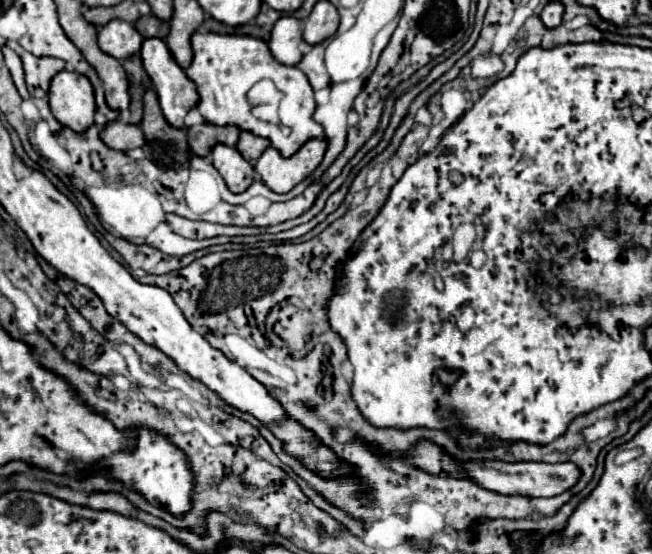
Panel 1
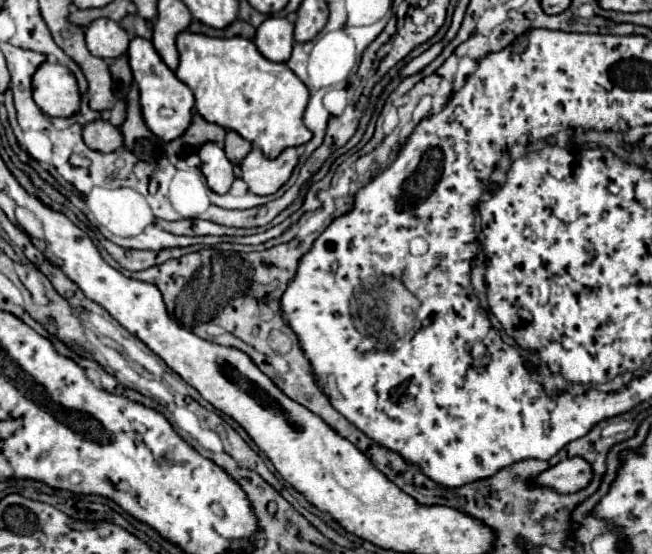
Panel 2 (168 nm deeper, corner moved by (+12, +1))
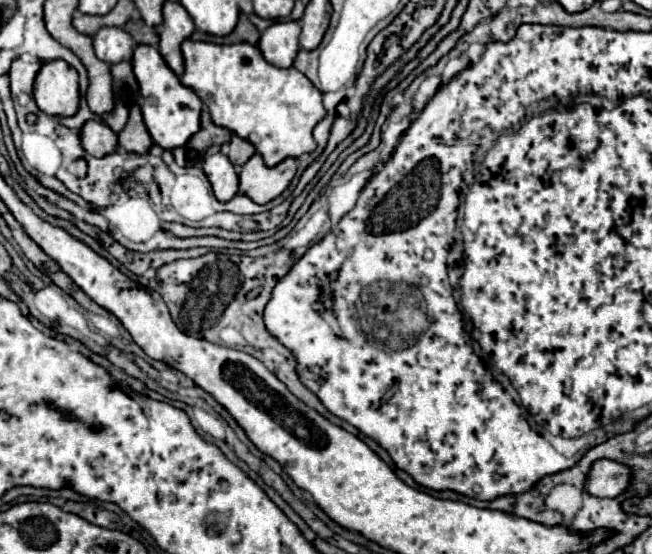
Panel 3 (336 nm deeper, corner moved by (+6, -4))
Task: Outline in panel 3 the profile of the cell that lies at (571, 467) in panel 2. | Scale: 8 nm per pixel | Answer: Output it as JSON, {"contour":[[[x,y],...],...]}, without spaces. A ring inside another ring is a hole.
{"contour":[[[598,460],[586,476],[586,490],[598,498],[614,498],[628,486],[630,470],[624,464],[612,460]]]}

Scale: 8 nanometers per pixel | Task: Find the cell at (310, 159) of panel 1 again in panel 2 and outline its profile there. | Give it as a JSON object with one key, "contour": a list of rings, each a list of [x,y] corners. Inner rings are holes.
{"contour":[[[252,147],[240,165],[242,181],[254,195],[272,195],[290,179],[296,163],[298,153],[294,147],[284,149],[276,159],[266,159],[260,149]]]}

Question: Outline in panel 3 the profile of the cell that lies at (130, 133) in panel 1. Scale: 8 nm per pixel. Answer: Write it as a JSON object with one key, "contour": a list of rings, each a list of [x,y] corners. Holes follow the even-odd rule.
{"contour":[[[98,120],[86,122],[80,130],[80,138],[84,150],[96,158],[112,154],[118,148],[118,136],[104,122]]]}

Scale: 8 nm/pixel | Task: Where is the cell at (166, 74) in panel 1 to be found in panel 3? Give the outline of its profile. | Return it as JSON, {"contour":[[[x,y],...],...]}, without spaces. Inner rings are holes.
{"contour":[[[138,44],[134,50],[132,66],[140,84],[140,94],[144,96],[142,116],[152,140],[164,150],[174,150],[184,146],[188,138],[200,130],[202,100],[198,98],[198,94],[194,94],[194,90],[182,86],[178,76],[166,66],[162,54],[158,54],[154,46]]]}

